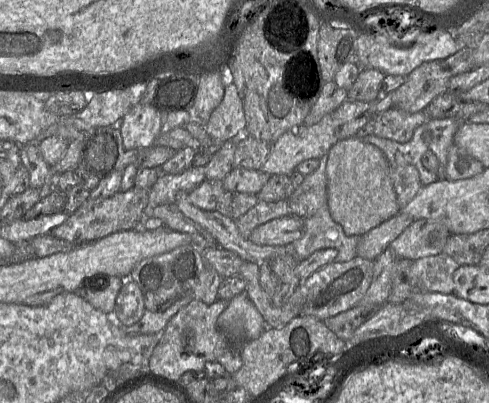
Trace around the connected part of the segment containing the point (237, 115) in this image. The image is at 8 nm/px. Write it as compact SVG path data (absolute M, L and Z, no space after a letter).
M234 83L225 87L220 104L211 113L205 131L212 143L237 140L245 133L243 104Z

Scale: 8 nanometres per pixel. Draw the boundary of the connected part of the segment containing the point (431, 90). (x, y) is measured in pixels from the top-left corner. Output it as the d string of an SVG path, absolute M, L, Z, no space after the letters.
M427 61L415 68L406 76L406 81L396 89L395 107L407 113L424 111L427 106L440 94L448 91L451 72L443 68L441 61Z

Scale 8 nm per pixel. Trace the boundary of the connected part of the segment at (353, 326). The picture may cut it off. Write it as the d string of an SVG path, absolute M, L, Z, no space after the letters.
M354 306L324 321L325 325L342 340L349 340L354 331L373 317L381 306Z

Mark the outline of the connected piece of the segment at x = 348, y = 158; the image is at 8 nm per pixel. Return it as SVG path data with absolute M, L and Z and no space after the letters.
M355 136L337 141L327 154L328 207L346 235L362 236L400 212L390 166L379 148Z

